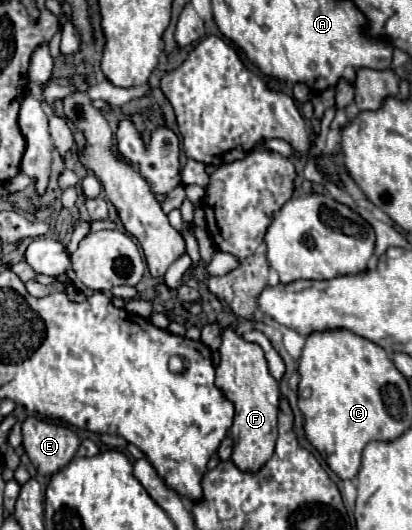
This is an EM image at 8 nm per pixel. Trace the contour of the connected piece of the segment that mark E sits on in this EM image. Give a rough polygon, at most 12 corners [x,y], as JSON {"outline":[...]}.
{"outline":[[27,417],[23,447],[39,475],[61,471],[79,437]]}

